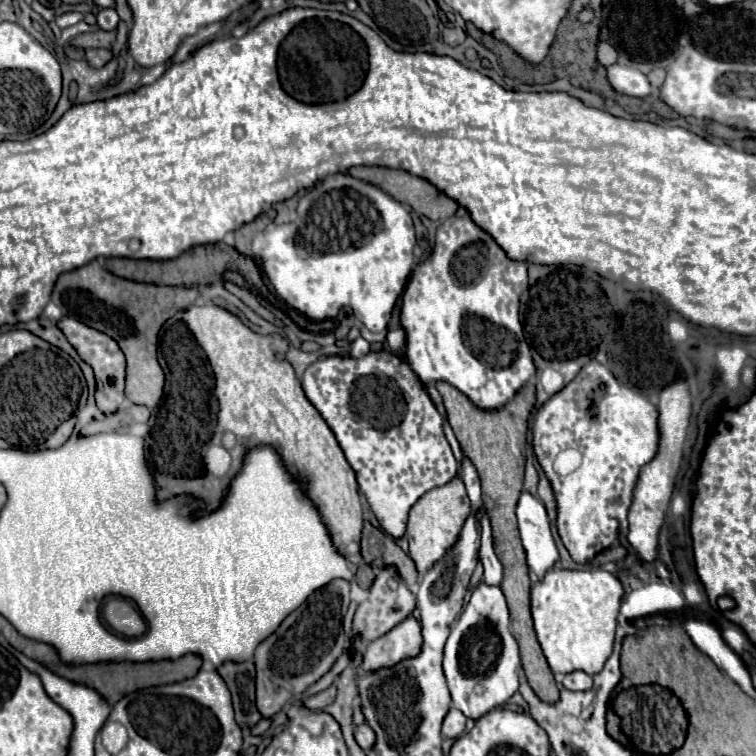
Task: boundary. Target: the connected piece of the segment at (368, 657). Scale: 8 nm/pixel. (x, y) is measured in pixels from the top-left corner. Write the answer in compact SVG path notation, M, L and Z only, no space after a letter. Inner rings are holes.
M407 618L397 624L391 632L365 646L365 672L391 668L391 664L399 664L399 660L419 656L421 646L421 626L415 618Z

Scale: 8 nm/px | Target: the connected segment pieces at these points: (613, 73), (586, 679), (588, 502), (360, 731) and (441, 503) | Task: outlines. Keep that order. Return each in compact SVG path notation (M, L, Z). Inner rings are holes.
M611 64L607 66L607 78L609 84L625 96L633 96L633 98L645 98L647 94L651 94L651 84L647 84L647 76L635 68L627 68L621 64Z
M571 672L561 678L561 684L569 690L589 690L593 686L593 678L585 672Z
M597 360L583 366L563 390L537 410L533 450L555 494L559 538L577 564L587 564L617 540L619 524L631 506L639 468L653 460L657 444L657 406L637 390L619 384ZM567 448L581 452L581 464L561 476L553 470L553 460Z
M361 724L361 726L357 728L357 732L355 732L355 740L357 740L357 744L359 744L365 752L369 752L369 750L373 748L373 744L375 744L375 732L373 732L373 728L371 728L369 724Z
M455 476L451 484L443 484L443 488L433 488L425 492L411 508L407 520L407 540L409 540L409 556L415 560L419 574L425 574L443 554L445 548L451 548L461 532L465 518L471 514L471 502L467 498L467 490L461 478Z

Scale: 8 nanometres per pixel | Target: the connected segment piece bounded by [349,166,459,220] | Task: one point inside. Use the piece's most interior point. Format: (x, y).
(420, 194)

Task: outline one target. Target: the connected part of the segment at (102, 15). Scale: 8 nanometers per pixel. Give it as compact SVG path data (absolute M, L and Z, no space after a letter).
M103 8L99 14L97 14L97 26L101 30L113 30L117 28L117 22L119 22L119 16L113 8Z

